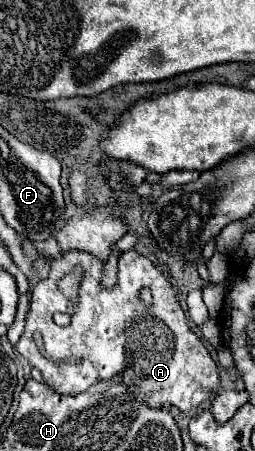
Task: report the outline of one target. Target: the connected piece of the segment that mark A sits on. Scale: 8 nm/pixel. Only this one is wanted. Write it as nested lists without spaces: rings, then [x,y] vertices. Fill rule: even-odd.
[[[127,250],[119,256],[119,280],[117,284],[107,290],[101,286],[101,268],[103,262],[95,260],[95,256],[87,252],[61,252],[53,262],[49,276],[45,280],[39,280],[31,290],[31,308],[27,312],[25,332],[17,342],[17,352],[29,360],[31,366],[37,366],[43,374],[43,380],[55,388],[59,394],[79,394],[87,390],[95,380],[111,378],[117,372],[123,372],[123,382],[131,392],[147,402],[153,408],[171,408],[177,406],[181,412],[195,414],[199,408],[207,408],[209,402],[219,392],[219,372],[215,362],[211,360],[207,348],[203,346],[201,338],[187,326],[185,312],[181,310],[175,292],[169,284],[169,280],[151,264],[149,258],[137,254],[135,250]],[[81,264],[85,268],[85,278],[79,286],[79,304],[75,306],[67,296],[63,296],[57,288],[57,280],[65,274],[73,272],[73,268]],[[143,286],[149,286],[153,290],[153,306],[147,308],[139,300],[139,290]],[[57,312],[69,314],[69,324],[59,326],[55,324],[53,316]],[[69,356],[81,356],[81,362],[65,362],[57,364],[59,360],[69,360]]]

